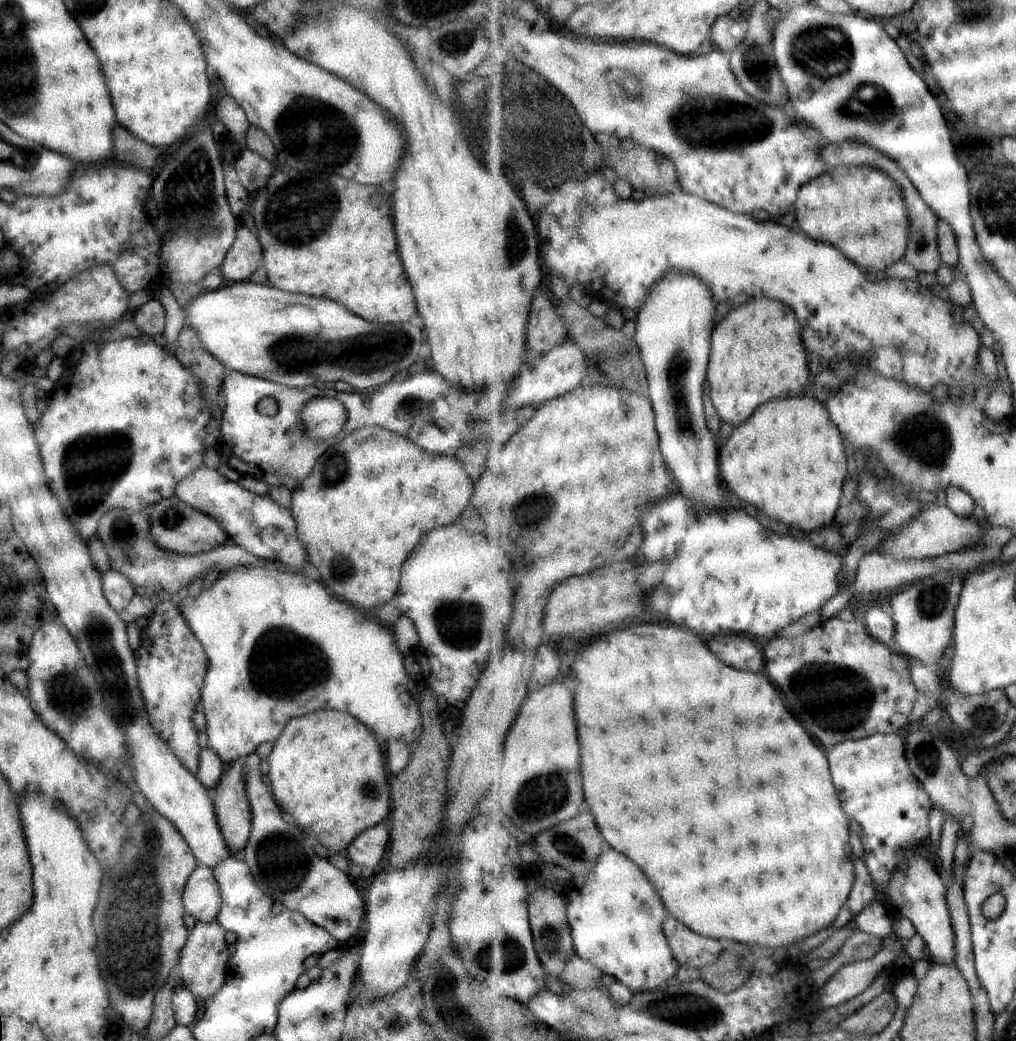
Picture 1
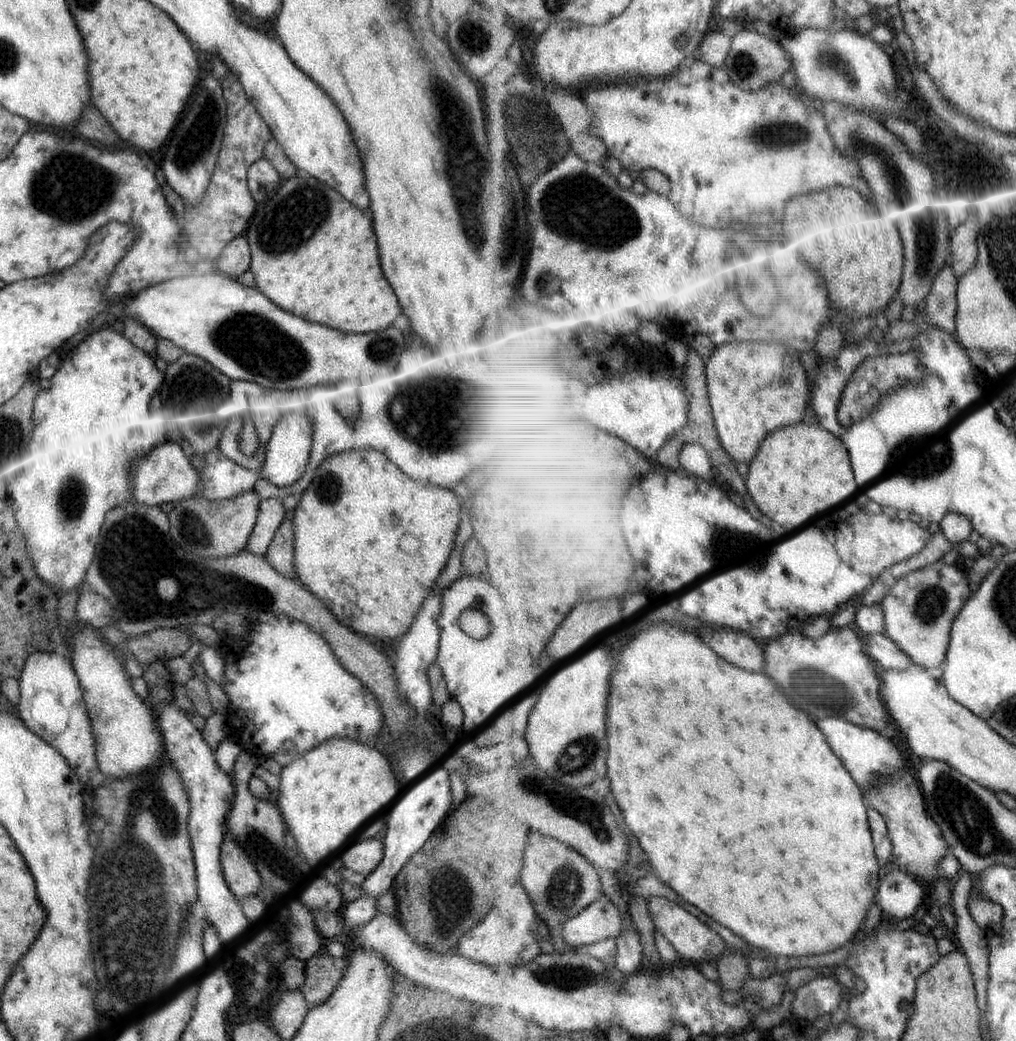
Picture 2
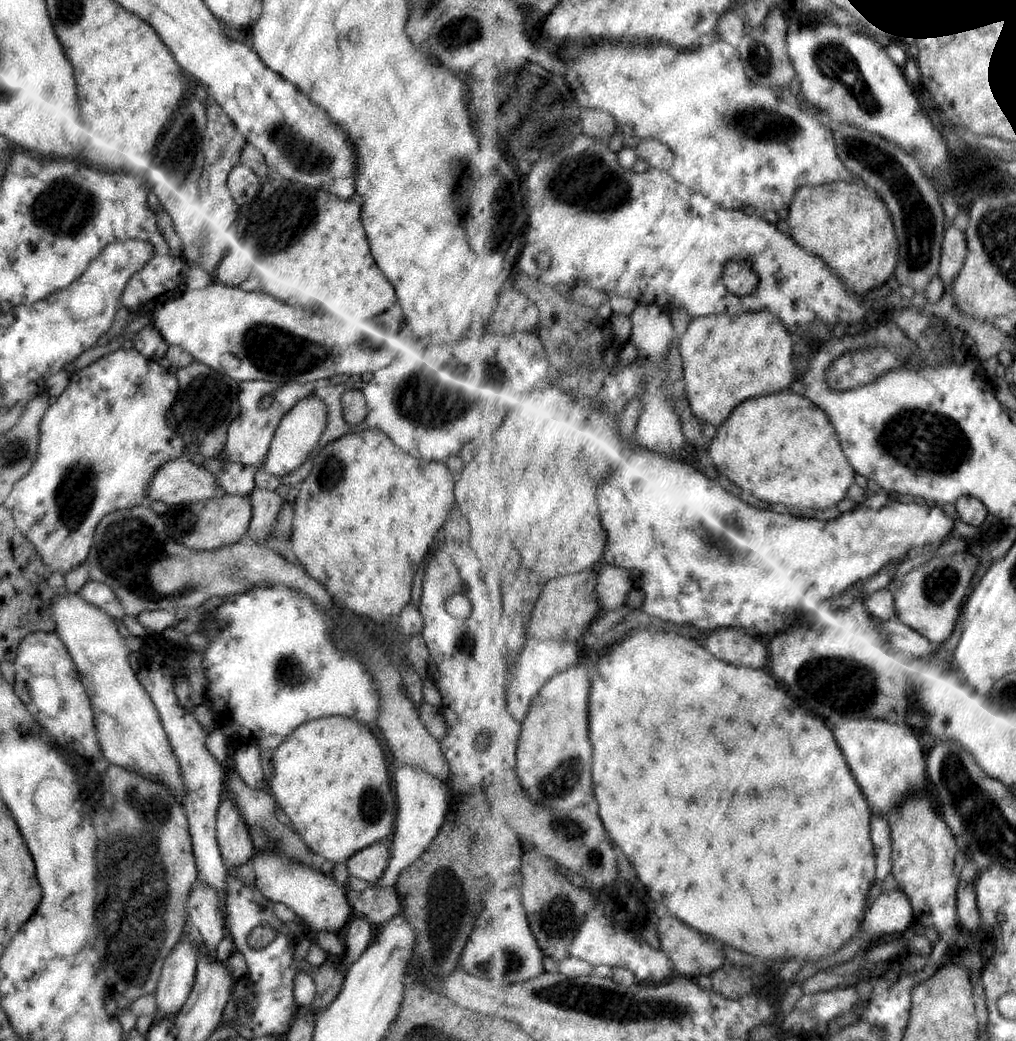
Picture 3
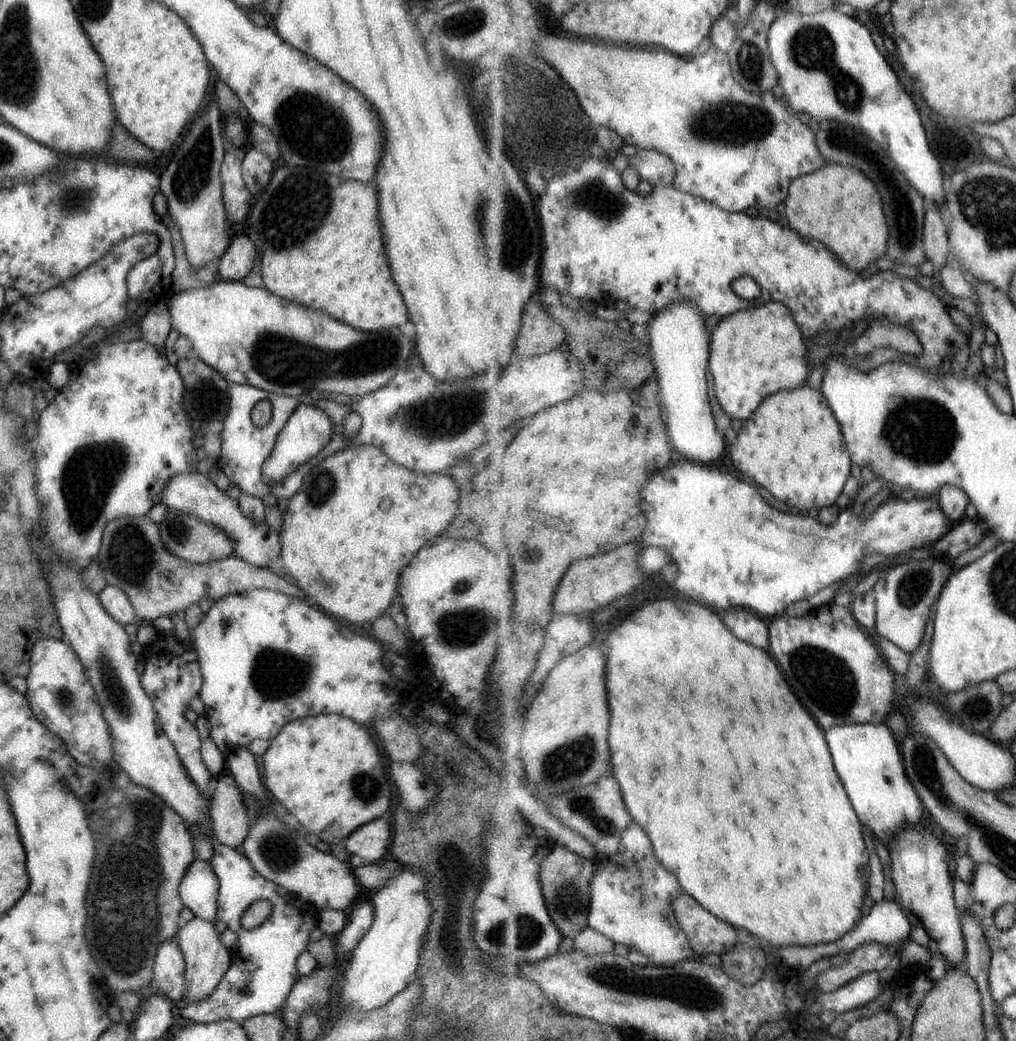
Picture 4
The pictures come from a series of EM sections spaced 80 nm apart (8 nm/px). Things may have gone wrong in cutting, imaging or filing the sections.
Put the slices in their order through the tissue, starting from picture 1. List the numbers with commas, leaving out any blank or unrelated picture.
1, 4, 3, 2

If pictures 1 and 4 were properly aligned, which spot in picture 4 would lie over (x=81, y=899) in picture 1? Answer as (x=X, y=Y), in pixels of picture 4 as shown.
(x=78, y=880)

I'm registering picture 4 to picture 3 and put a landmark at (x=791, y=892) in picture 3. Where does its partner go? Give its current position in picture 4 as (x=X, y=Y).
(x=797, y=884)

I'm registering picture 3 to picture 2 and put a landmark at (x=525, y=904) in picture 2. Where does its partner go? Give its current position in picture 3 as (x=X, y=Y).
(x=520, y=920)

